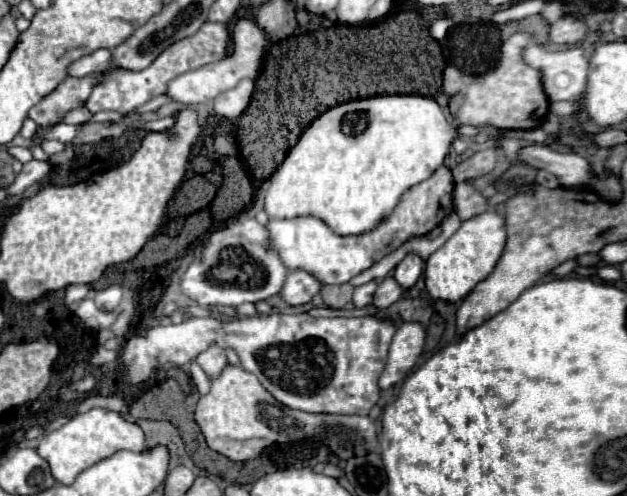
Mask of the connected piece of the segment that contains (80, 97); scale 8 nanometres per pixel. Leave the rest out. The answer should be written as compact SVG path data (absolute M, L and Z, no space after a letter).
M92 74L86 78L68 76L52 94L48 94L34 108L30 108L28 118L32 118L38 126L54 126L60 116L86 102L98 78L100 74Z

